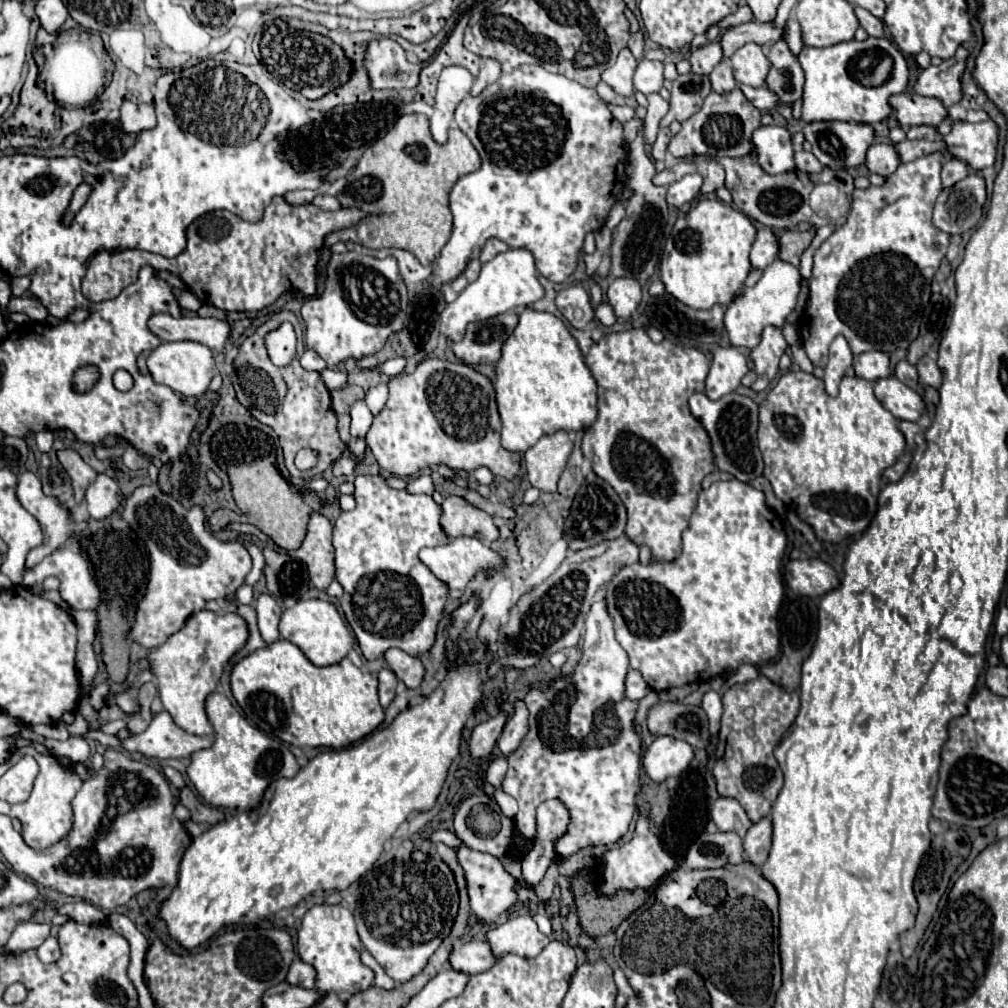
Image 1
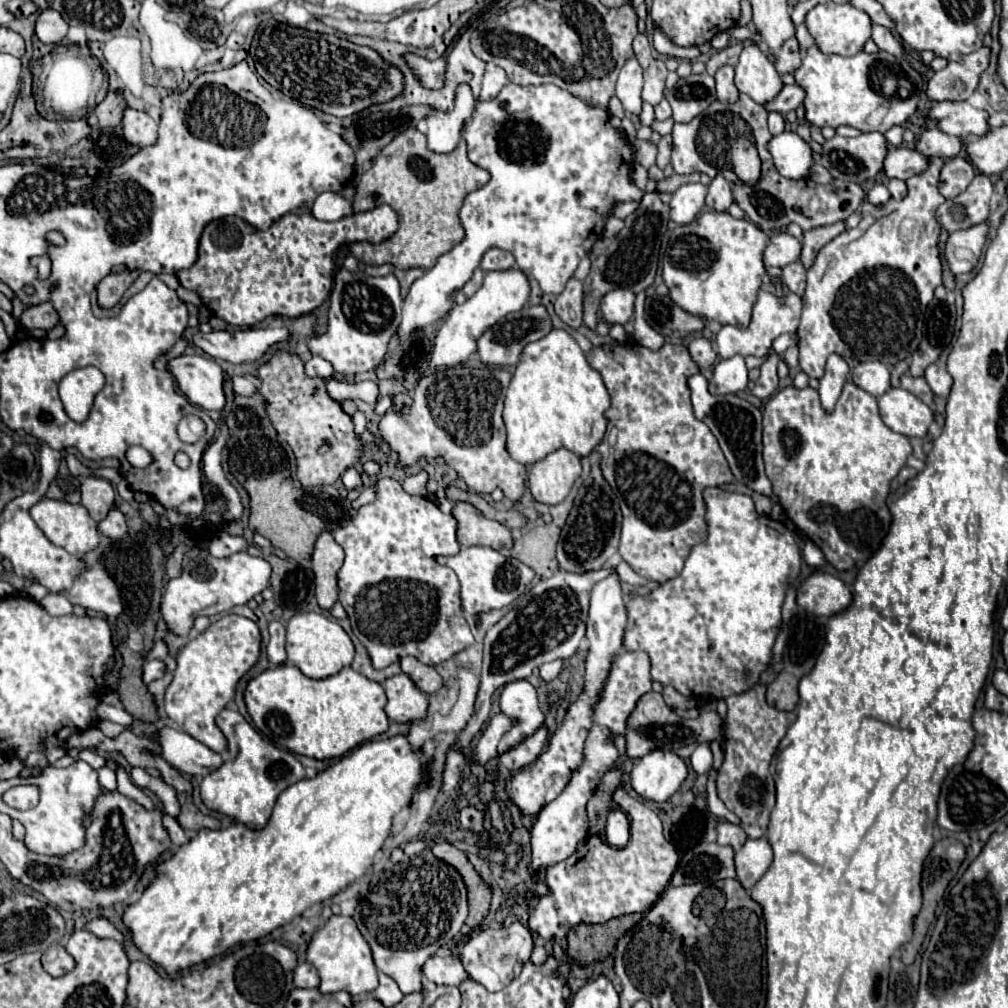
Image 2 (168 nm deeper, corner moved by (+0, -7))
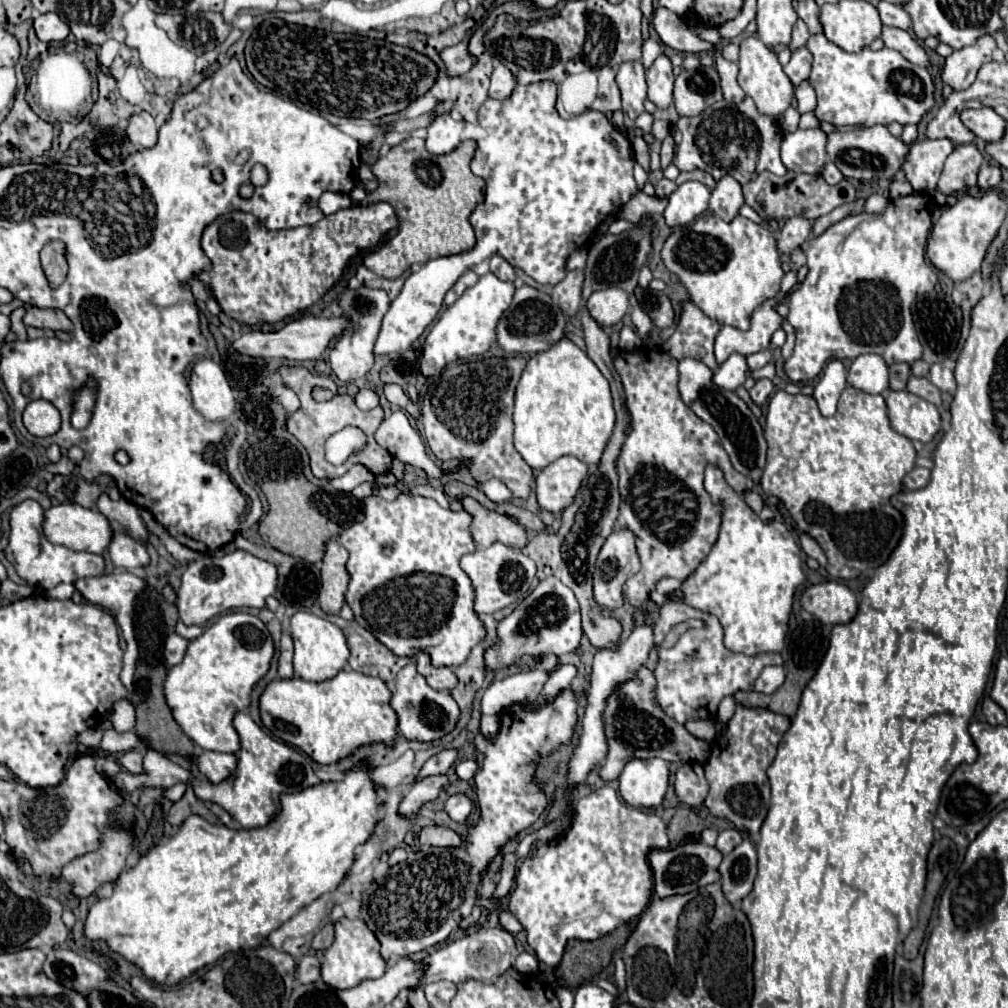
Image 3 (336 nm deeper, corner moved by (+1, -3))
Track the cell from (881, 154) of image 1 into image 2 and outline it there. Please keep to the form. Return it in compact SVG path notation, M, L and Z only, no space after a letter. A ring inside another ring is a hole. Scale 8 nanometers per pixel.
M891 146L885 162L885 174L897 180L909 180L929 168L929 158L915 148Z

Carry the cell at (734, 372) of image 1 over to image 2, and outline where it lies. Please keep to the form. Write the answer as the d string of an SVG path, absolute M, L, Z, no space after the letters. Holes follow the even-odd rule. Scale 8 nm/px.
M733 356L729 360L719 360L709 380L711 394L735 394L747 388L747 366L743 356Z

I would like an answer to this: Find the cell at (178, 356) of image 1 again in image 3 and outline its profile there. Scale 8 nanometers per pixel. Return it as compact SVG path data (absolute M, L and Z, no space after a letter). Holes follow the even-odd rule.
M200 358L188 373L196 410L208 420L226 420L234 412L234 392L224 368L210 358Z

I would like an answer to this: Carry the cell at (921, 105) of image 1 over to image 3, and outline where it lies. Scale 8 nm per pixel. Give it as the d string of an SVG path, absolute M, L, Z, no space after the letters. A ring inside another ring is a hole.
M988 106L978 108L978 110L974 110L974 108L962 110L962 122L970 132L974 132L978 138L982 138L986 142L1000 140L1004 134L1004 128L1006 128L1006 120Z

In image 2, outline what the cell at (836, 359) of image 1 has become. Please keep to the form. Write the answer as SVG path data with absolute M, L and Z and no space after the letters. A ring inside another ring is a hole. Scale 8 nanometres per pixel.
M839 354L829 356L825 376L819 380L819 396L821 396L821 406L825 412L829 412L829 414L833 412L847 376L849 376L847 362Z

